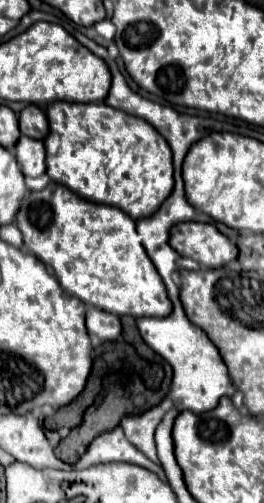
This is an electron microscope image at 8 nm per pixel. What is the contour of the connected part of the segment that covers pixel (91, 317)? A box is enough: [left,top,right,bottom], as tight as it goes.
[86,308,122,342]

